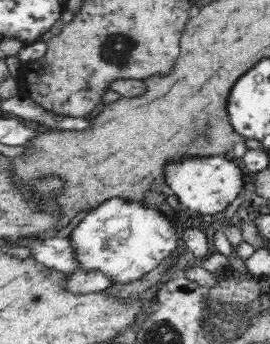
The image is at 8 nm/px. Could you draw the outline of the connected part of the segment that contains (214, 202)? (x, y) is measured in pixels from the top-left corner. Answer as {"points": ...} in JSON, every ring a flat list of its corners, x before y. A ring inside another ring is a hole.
{"points":[[223,155,185,158,183,162,167,162,165,182,188,210,213,218,221,216,227,206,247,187,243,183,244,172,242,166,225,159]]}

